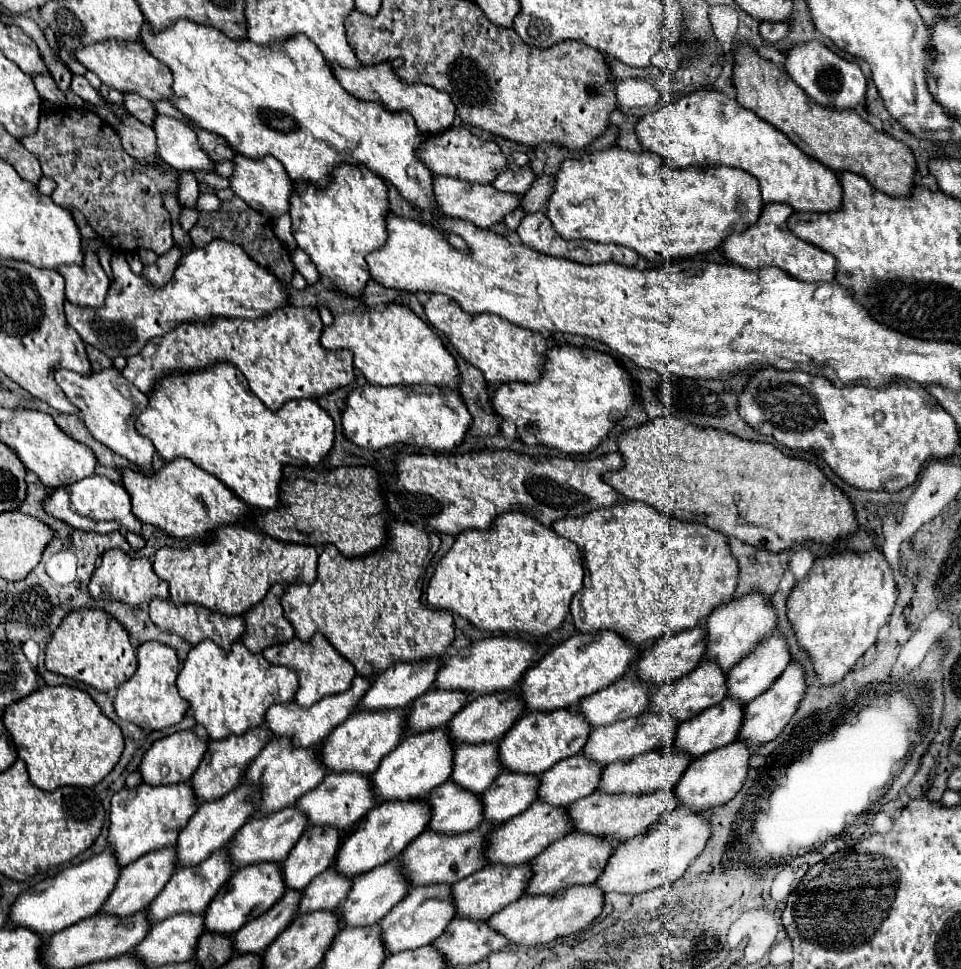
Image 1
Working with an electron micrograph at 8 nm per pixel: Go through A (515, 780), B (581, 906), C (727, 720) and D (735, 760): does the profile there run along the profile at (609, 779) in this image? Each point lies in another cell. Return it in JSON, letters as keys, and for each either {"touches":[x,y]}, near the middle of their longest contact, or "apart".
{"A":"apart","B":"apart","C":{"touches":[681,752]},"D":{"touches":[681,775]}}

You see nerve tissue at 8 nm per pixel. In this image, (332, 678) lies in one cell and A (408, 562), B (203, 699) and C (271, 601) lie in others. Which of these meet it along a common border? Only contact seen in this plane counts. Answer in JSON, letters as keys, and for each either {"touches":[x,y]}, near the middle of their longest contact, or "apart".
{"A":{"touches":[332,647]},"B":{"touches":[284,667]},"C":{"touches":[278,644]}}

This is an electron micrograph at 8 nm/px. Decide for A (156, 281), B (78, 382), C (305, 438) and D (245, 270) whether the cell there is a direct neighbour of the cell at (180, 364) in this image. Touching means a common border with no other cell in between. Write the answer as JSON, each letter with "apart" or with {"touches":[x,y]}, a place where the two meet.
{"A":"apart","B":{"touches":[133,384]},"C":{"touches":[246,381]},"D":{"touches":[206,324]}}

